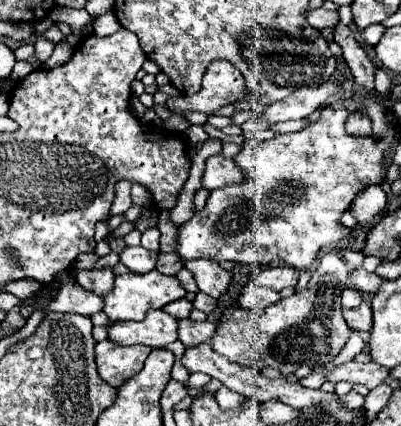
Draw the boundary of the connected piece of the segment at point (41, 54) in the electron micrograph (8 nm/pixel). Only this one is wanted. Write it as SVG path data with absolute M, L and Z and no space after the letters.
M38 38L34 46L36 46L36 56L38 56L40 62L46 62L50 58L52 50L54 50L54 42L50 42L46 38Z

